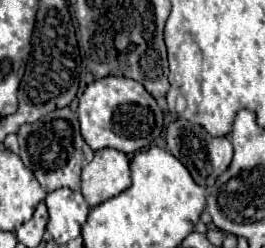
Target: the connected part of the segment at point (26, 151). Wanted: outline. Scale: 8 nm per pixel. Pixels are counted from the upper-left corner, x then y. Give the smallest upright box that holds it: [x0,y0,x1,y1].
[17,107,93,193]

